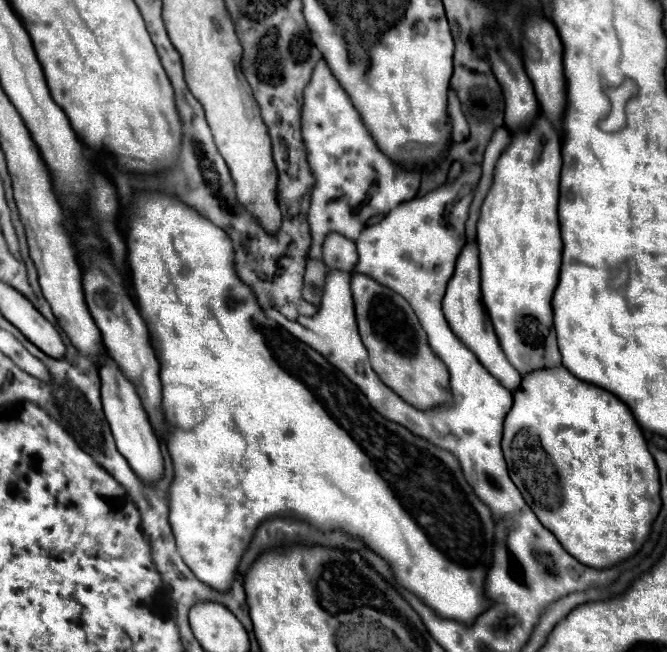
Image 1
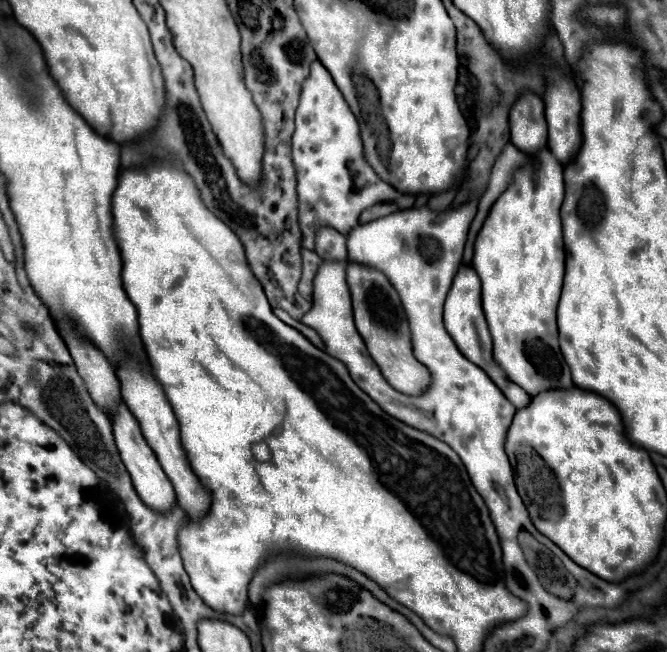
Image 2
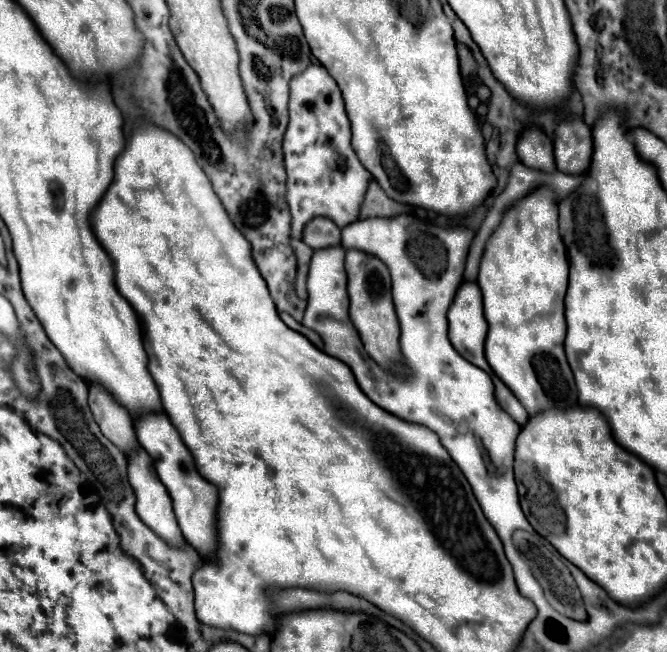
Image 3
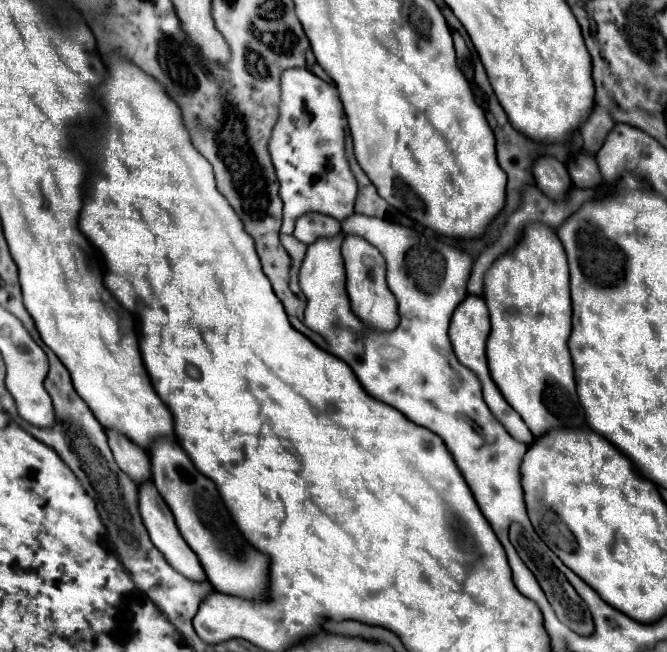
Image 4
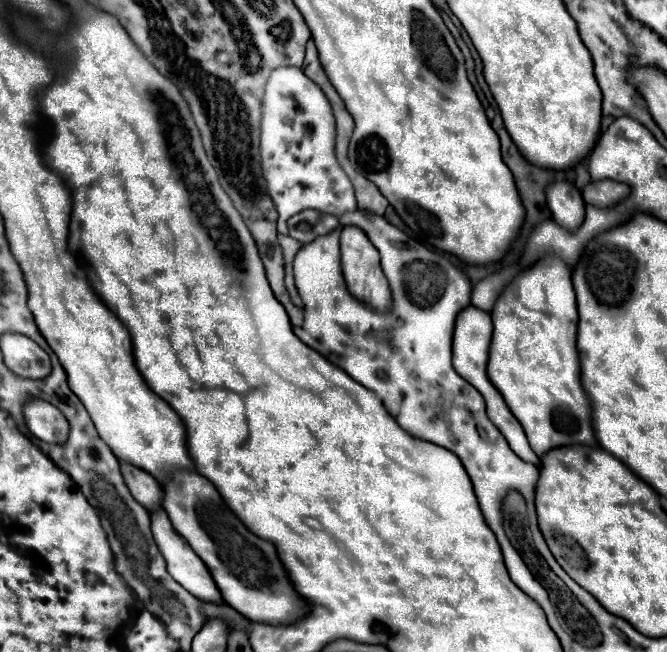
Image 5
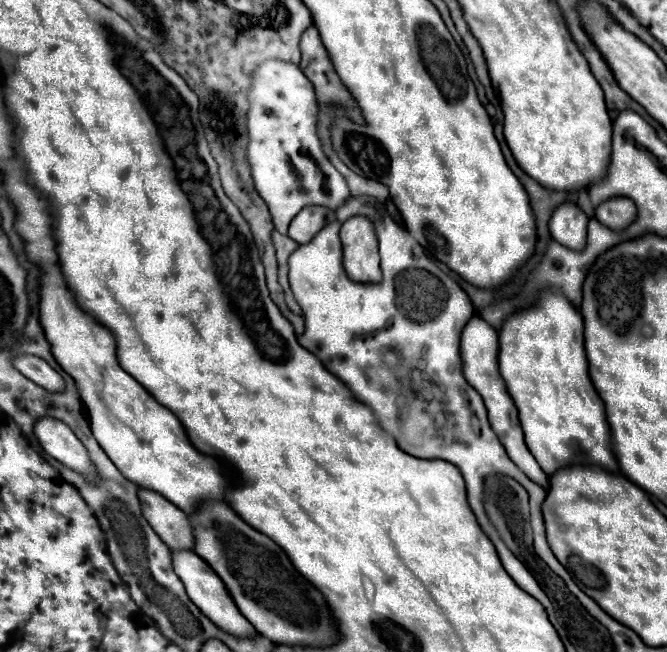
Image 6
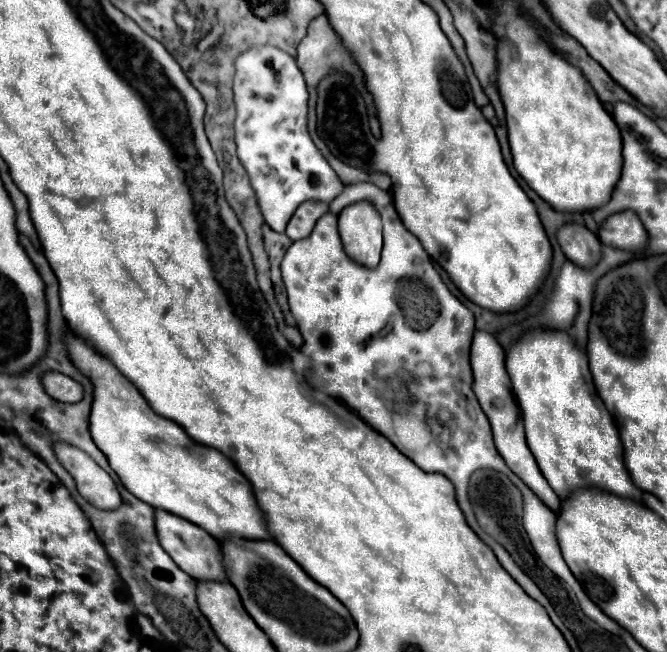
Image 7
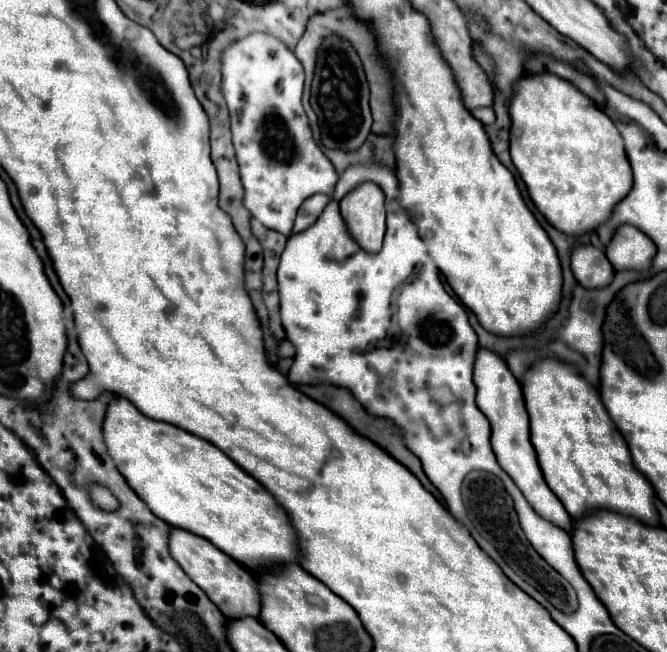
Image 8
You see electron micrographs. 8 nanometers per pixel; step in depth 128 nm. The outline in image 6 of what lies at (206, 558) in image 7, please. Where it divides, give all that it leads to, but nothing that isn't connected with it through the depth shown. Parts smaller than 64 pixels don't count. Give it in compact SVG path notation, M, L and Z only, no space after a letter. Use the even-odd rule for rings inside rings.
M138 490L142 512L154 532L170 550L190 550L194 552L194 532L186 514L168 500L160 498L156 492Z

